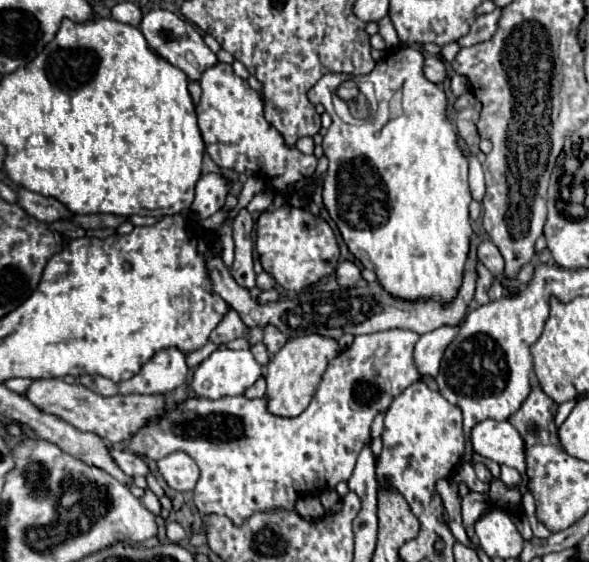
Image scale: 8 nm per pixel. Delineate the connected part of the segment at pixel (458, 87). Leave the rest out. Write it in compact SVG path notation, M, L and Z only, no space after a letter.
M455 75L451 77L451 91L455 97L459 97L461 93L467 93L469 91L469 81L465 75Z

